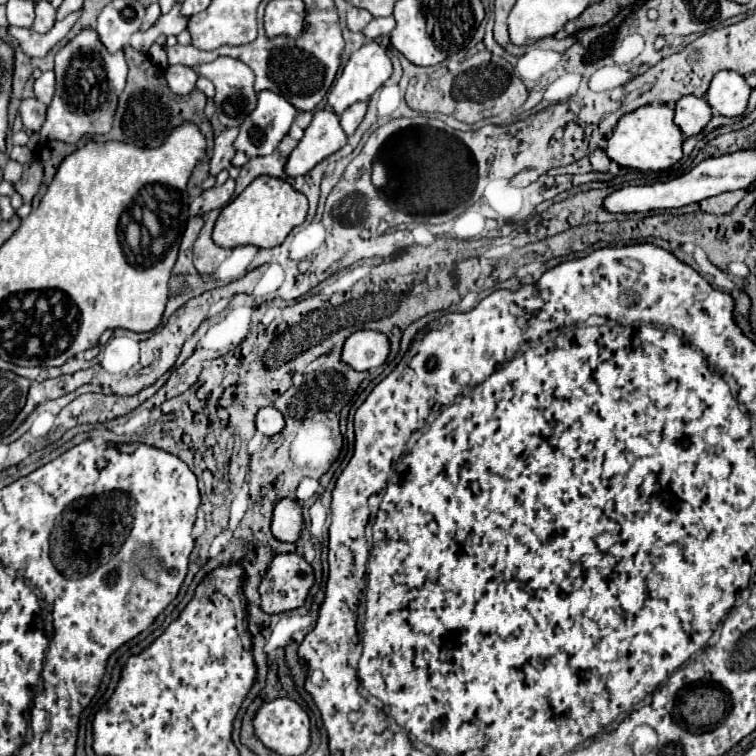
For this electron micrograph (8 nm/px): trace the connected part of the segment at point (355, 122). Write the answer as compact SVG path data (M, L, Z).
M357 101L357 103L353 103L349 109L345 109L345 113L341 115L341 127L343 127L343 131L345 131L347 135L351 135L351 133L359 127L359 123L361 123L363 117L365 117L367 107L369 107L367 101Z

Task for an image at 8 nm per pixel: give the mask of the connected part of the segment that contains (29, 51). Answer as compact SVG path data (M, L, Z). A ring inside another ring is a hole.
M81 9L69 13L63 21L57 21L55 27L47 33L47 35L39 35L33 29L25 29L25 27L7 27L7 33L19 43L21 51L29 57L45 57L75 25L75 21L81 17Z

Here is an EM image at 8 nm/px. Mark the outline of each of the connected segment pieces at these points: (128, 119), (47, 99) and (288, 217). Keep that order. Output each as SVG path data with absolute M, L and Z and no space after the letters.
M133 47L125 49L125 59L127 59L127 65L129 65L129 77L127 77L127 87L121 93L119 105L117 105L117 111L115 111L117 141L125 141L129 145L153 149L153 147L161 145L161 141L165 141L165 137L169 137L169 133L173 129L181 127L183 123L195 123L201 129L201 133L205 135L205 139L207 139L207 155L195 167L197 175L193 177L193 185L199 187L201 181L209 175L207 173L207 165L209 165L209 157L211 157L211 149L213 149L211 123L203 115L207 97L199 89L193 89L193 93L189 93L187 97L175 95L169 89L167 81L165 81L163 69L155 67L145 53L141 53L141 51L133 49Z
M45 71L37 81L35 81L35 97L49 105L55 93L55 73L53 71Z
M257 177L239 197L223 207L213 229L213 241L227 249L239 245L257 245L263 249L277 247L285 241L291 229L305 221L307 209L307 197L299 193L289 181L277 177Z

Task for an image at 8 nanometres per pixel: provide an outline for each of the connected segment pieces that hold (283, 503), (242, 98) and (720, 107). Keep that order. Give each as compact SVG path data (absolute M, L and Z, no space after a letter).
M281 499L277 501L273 509L273 521L271 521L271 533L279 541L297 541L303 527L303 515L301 505L293 499Z
M219 57L211 63L205 63L205 65L199 65L197 67L197 73L207 77L213 85L215 85L215 113L217 113L217 119L225 125L225 127L237 127L241 125L241 121L255 109L257 105L257 95L253 91L253 71L239 59L233 59L233 57Z
M719 71L713 77L709 91L705 93L705 99L717 115L737 117L737 115L743 115L749 93L751 93L751 87L745 83L745 79L739 73Z

